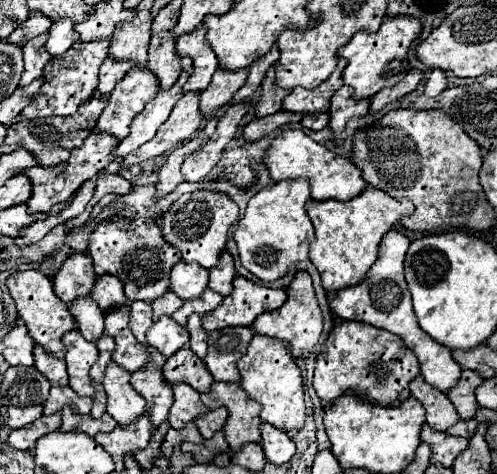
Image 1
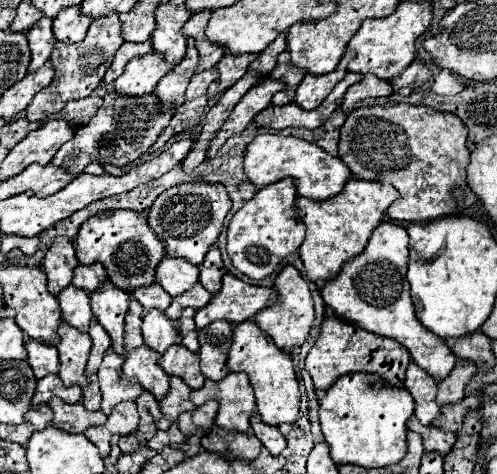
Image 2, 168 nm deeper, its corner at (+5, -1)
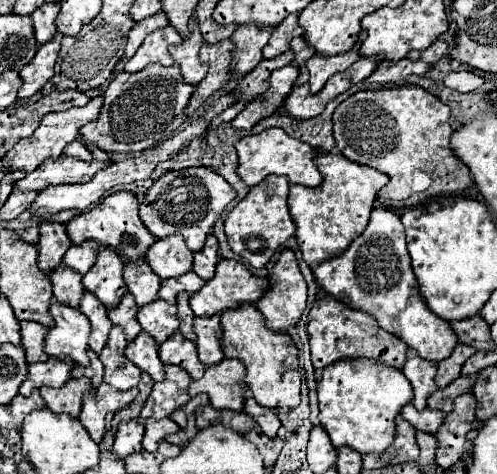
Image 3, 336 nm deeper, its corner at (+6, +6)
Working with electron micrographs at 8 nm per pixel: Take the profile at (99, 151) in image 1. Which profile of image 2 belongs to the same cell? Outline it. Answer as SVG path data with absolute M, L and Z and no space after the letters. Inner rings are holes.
M109 92L103 98L103 106L97 110L91 122L87 126L81 126L75 132L75 136L57 150L51 164L69 168L69 174L73 176L79 176L89 162L127 166L135 162L141 154L145 154L151 144L155 144L159 132L169 124L171 116L173 110L159 112L159 102L153 94L141 98L129 98L119 96L117 92Z

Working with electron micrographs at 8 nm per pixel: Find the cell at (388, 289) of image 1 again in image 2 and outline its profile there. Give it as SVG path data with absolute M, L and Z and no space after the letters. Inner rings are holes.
M381 222L367 248L353 260L349 260L339 276L329 280L323 290L323 302L335 310L335 314L363 330L379 336L387 336L407 346L413 362L423 368L435 382L445 380L455 366L455 354L447 348L445 340L429 332L415 316L413 302L409 296L409 282L405 278L409 258L409 236L407 230L393 222Z

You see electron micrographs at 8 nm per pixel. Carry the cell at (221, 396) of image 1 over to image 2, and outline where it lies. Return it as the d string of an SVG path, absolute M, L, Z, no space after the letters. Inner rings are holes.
M229 372L223 380L205 380L205 386L191 392L191 402L205 404L209 398L219 400L215 424L233 432L251 432L249 418L255 412L253 388L243 372Z

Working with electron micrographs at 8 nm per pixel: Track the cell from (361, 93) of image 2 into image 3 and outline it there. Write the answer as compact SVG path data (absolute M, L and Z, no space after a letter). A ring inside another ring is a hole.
M402 59L394 65L386 65L386 61L382 61L378 65L378 69L368 77L368 81L378 83L378 85L390 85L390 83L404 81L406 75L424 75L428 69L432 69L432 65L428 65L424 61Z

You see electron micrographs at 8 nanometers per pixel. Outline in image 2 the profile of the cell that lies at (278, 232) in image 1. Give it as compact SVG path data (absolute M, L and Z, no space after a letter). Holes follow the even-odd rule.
M283 178L271 186L261 188L251 200L243 204L227 228L227 252L233 266L253 280L269 276L283 258L295 254L305 240L305 224L295 216L297 188L295 180Z

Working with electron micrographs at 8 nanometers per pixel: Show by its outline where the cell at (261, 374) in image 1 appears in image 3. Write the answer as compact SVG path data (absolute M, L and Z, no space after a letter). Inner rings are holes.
M238 305L238 309L226 309L222 315L222 349L226 357L240 359L246 365L246 383L252 389L252 397L262 407L280 409L280 407L296 407L300 403L300 373L298 373L298 347L290 339L288 333L276 333L270 331L264 325L262 313L254 305Z

